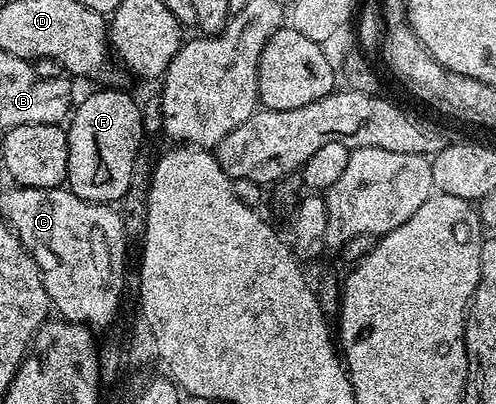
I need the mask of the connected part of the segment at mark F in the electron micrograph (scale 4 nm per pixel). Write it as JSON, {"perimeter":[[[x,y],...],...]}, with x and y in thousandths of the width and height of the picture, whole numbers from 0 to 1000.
{"perimeter":[[[190,225],[165,257],[147,267],[145,282],[139,287],[137,307],[131,317],[133,347],[137,349],[137,428],[133,431],[131,460],[153,488],[161,488],[169,498],[185,498],[188,502],[218,502],[224,507],[236,505],[240,495],[252,483],[252,473],[258,468],[260,438],[266,431],[266,403],[274,394],[274,379],[280,361],[284,361],[290,347],[290,317],[288,317],[288,267],[278,267],[278,255],[262,235],[252,235],[246,225]]]}

